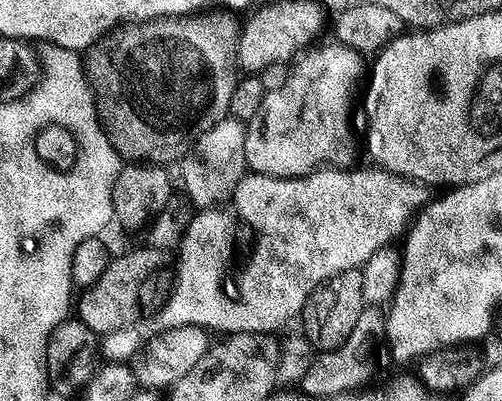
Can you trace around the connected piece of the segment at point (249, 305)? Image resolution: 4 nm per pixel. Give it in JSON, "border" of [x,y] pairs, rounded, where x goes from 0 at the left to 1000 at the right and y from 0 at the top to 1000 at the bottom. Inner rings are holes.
{"border":[[[645,414],[616,439],[586,444],[488,434],[448,506],[388,531],[361,596],[351,638],[359,641],[353,648],[349,641],[347,696],[327,761],[305,788],[205,830],[195,858],[197,885],[213,905],[245,908],[261,900],[299,843],[355,813],[394,813],[424,830],[438,828],[430,833],[556,830],[556,818],[570,815],[588,788],[592,796],[604,781],[627,718],[689,673],[723,668],[737,633],[795,601],[827,549],[829,531],[857,504],[855,461],[835,459],[831,449],[811,449],[763,424],[693,426],[701,424]]]}

